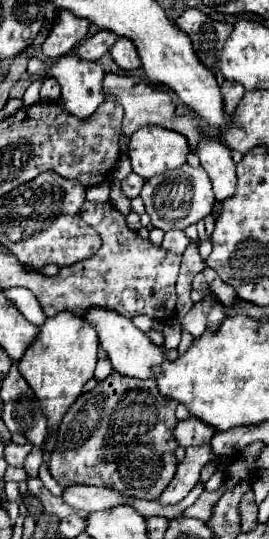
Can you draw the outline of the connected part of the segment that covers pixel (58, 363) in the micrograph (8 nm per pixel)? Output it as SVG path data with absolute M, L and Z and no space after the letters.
M63 311L51 319L47 319L41 327L39 327L39 335L37 339L27 347L27 353L23 355L23 359L19 361L19 371L25 377L25 381L29 383L29 387L33 389L35 397L41 403L43 415L47 417L47 425L53 431L45 445L43 445L43 465L39 469L39 479L43 481L43 485L53 493L53 495L61 495L61 485L51 477L51 473L47 471L47 461L51 459L53 451L55 451L55 441L57 441L57 427L63 419L63 415L67 413L67 409L77 401L77 397L83 393L83 387L89 379L93 379L93 371L95 371L95 363L99 357L99 341L97 341L97 331L79 315L71 313L71 311Z

